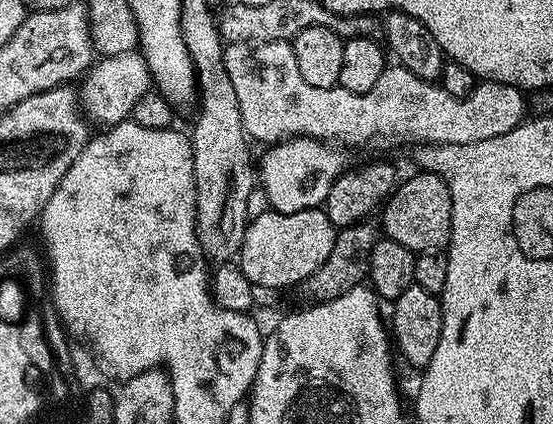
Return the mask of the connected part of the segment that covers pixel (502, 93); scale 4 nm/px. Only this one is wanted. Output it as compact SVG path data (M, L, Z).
M232 42L223 49L222 59L228 80L232 80L232 88L236 92L242 129L255 143L277 144L287 138L321 138L327 144L341 144L343 147L366 146L374 141L382 146L398 146L401 142L463 146L476 140L492 140L492 136L504 136L504 132L512 132L512 128L521 124L528 114L527 95L517 86L482 80L467 98L457 98L444 92L437 81L424 80L397 64L387 65L380 80L376 80L376 88L372 88L372 92L357 94L348 92L348 88L340 85L312 88L312 84L308 84L308 80L304 80L304 75L300 73L296 52L290 42Z

